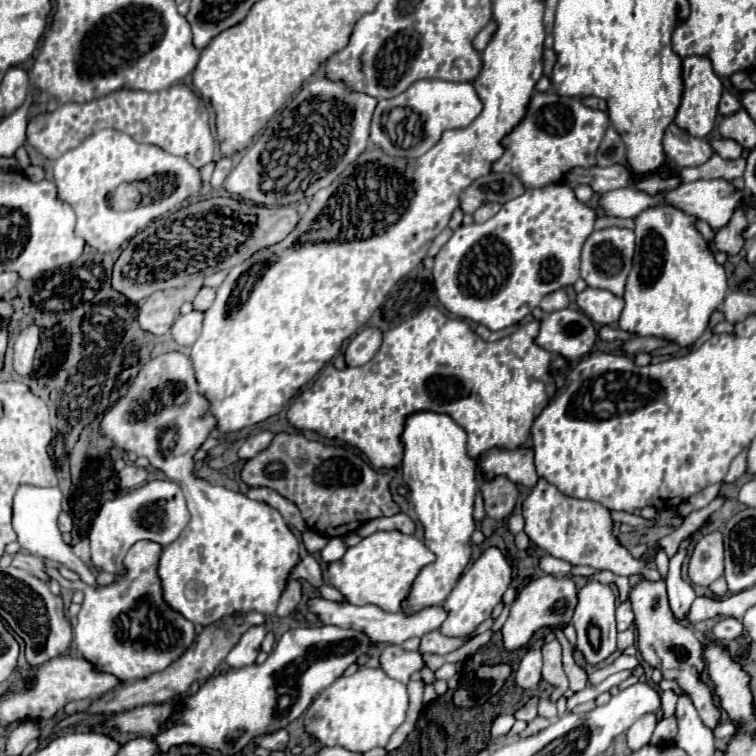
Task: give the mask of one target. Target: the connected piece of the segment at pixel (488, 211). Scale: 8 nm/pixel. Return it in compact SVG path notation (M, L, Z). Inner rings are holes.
M486 202L486 204L482 204L482 206L474 212L474 222L486 222L486 220L492 218L500 208L502 208L502 206L496 204L496 202Z

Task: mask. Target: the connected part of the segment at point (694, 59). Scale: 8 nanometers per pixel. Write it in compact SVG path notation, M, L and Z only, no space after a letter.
M688 56L682 60L682 78L684 78L684 94L682 94L682 104L676 114L676 124L684 130L688 130L696 138L706 138L708 132L716 124L718 116L718 104L724 94L724 82L716 76L712 62L706 56Z

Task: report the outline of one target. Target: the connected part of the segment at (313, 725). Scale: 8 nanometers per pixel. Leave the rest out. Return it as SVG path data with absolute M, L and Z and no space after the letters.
M360 668L352 676L340 676L324 688L304 714L306 730L324 746L342 746L352 752L384 748L396 728L406 720L408 692L406 686L388 678L380 668Z

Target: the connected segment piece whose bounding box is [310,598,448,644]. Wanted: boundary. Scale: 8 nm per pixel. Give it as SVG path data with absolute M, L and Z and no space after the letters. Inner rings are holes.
M324 598L310 600L310 610L314 614L318 614L318 618L324 624L334 624L334 626L340 626L340 628L360 630L376 644L402 644L404 640L408 640L412 636L420 638L428 632L438 630L442 626L442 622L448 618L448 612L444 610L444 606L430 606L430 608L412 612L412 614L404 614L404 612L390 614L390 612L380 610L378 606L372 606L372 604L368 604L368 606L354 606L354 604L348 604L348 602L346 604L334 604L334 602L324 600Z

